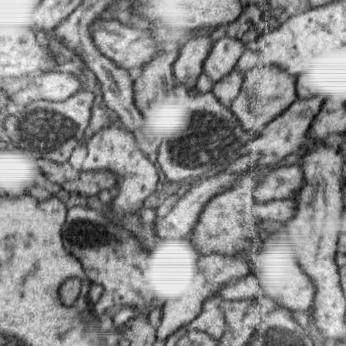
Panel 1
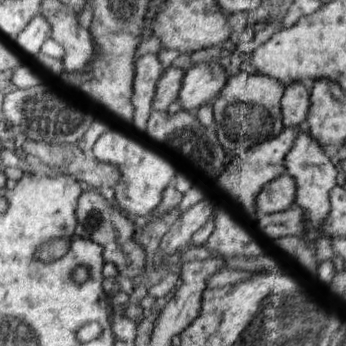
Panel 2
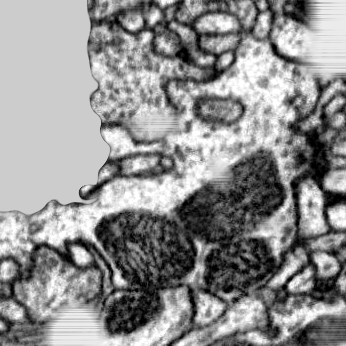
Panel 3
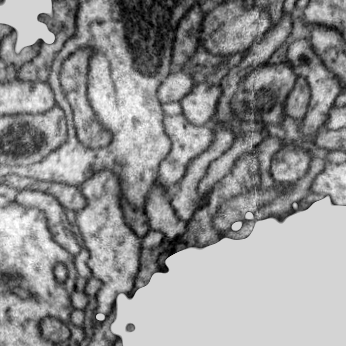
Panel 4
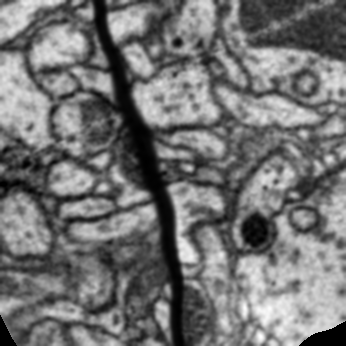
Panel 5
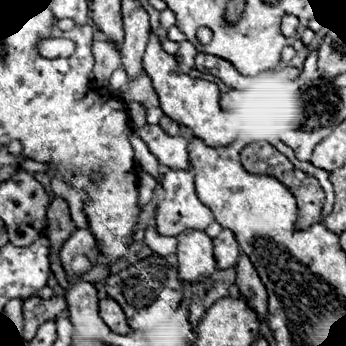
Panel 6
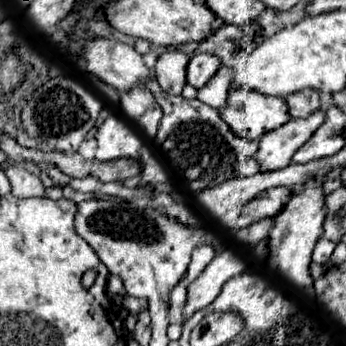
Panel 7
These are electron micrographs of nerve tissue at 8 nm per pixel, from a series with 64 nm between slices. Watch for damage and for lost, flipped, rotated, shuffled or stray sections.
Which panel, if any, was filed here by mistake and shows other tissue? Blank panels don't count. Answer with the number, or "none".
3

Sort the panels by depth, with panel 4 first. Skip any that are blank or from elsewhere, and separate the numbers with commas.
4, 6, 2, 5, 1, 7

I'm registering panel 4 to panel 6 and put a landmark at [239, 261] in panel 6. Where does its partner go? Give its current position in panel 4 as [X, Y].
[176, 68]

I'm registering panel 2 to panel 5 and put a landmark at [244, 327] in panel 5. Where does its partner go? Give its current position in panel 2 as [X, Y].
[15, 164]

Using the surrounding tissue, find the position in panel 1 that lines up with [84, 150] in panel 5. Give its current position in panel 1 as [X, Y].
[241, 84]

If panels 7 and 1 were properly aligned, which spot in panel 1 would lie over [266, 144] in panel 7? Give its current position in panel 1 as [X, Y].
[276, 127]

